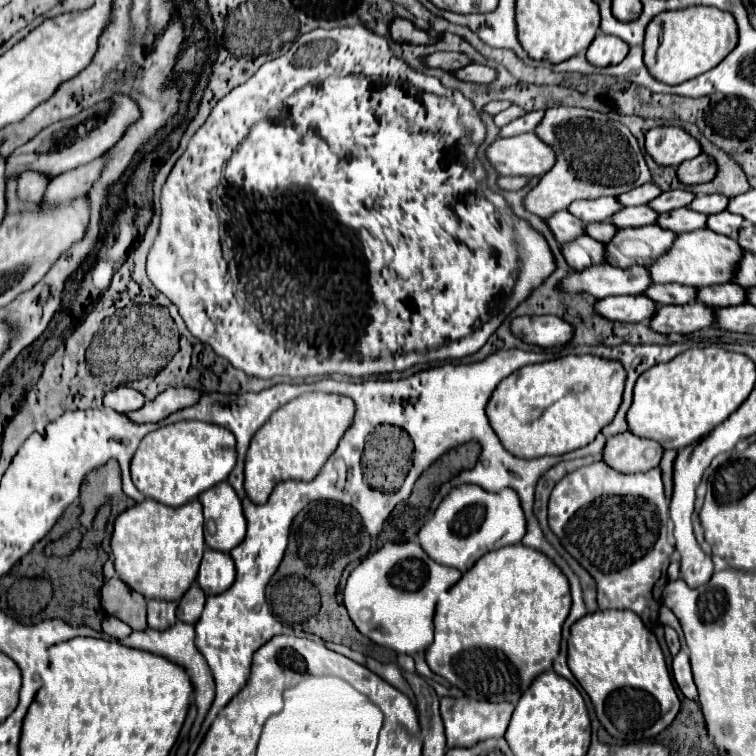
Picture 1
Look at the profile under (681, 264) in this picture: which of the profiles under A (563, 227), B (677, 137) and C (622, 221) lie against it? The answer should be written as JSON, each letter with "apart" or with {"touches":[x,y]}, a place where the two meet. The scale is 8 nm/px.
{"A":"apart","B":"apart","C":"apart"}

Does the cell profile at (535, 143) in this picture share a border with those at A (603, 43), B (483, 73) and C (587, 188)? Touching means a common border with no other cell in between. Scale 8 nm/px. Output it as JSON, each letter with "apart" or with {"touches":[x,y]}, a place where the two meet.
{"A":"apart","B":"apart","C":{"touches":[547,145]}}

